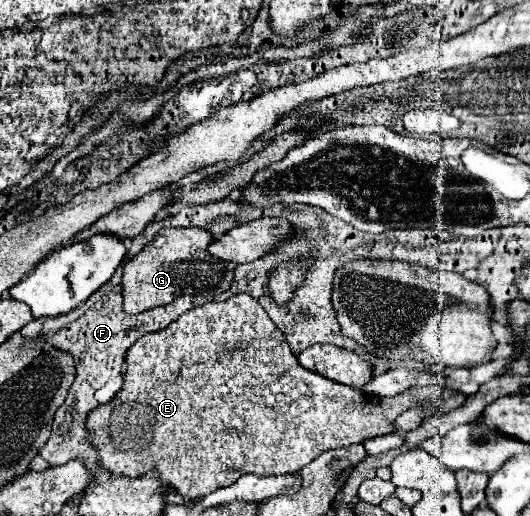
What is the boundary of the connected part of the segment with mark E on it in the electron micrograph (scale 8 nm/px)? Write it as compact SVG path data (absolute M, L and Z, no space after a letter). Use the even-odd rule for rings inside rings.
M240 292L224 302L208 302L192 308L168 328L136 340L126 352L122 388L110 402L88 412L84 424L88 428L88 440L96 448L100 468L112 476L126 478L156 472L164 488L180 492L186 500L196 500L234 484L242 474L292 474L324 450L390 434L394 418L418 400L442 400L448 410L464 402L462 394L454 394L442 386L412 388L410 392L394 398L368 396L302 368L284 334L274 326L264 308L252 296Z

